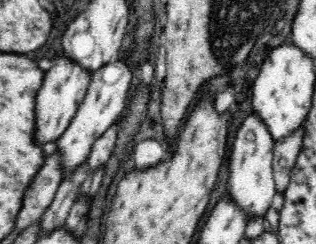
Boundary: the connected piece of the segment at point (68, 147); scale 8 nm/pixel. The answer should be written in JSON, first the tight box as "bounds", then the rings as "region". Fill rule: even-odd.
{"bounds":[56,60,133,182],"region":[[[115,60],[101,67],[93,73],[85,97],[77,108],[69,127],[56,139],[57,152],[59,152],[59,168],[61,168],[61,182],[68,178],[83,162],[86,163],[93,144],[109,127],[119,123],[121,111],[127,103],[127,93],[133,77],[127,64]]]}

